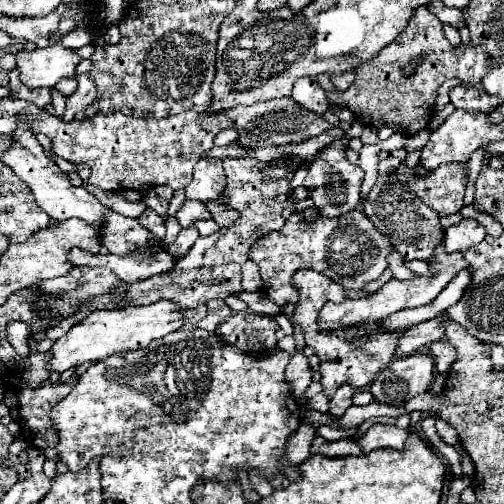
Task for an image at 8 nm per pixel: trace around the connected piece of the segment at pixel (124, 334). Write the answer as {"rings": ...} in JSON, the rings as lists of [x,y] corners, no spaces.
{"rings":[[[160,300],[148,306],[126,306],[116,310],[96,310],[88,314],[82,322],[74,324],[68,334],[64,334],[60,340],[56,340],[52,352],[52,362],[48,364],[48,370],[64,372],[84,362],[104,360],[110,354],[118,350],[136,350],[148,346],[152,340],[158,340],[174,330],[180,330],[184,324],[196,324],[206,316],[206,306],[198,306],[192,310],[180,308],[176,302]]]}

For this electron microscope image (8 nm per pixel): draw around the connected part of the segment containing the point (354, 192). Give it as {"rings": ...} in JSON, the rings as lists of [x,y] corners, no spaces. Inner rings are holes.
{"rings":[[[354,122],[352,128],[346,132],[344,138],[332,142],[330,146],[326,146],[312,162],[310,170],[308,170],[308,176],[304,178],[304,188],[308,188],[312,200],[314,200],[314,208],[326,216],[326,218],[338,218],[350,210],[354,210],[360,202],[360,184],[364,180],[364,172],[362,168],[358,166],[352,166],[348,160],[346,160],[346,146],[348,146],[348,140],[354,138],[354,136],[360,136],[364,130],[364,126],[360,122]]]}

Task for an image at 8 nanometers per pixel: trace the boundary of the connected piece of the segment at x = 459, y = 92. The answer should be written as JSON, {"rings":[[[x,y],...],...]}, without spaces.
{"rings":[[[458,85],[454,87],[449,94],[450,102],[456,108],[464,108],[464,110],[480,110],[490,114],[496,106],[502,104],[502,100],[498,96],[492,96],[488,92],[479,87]]]}

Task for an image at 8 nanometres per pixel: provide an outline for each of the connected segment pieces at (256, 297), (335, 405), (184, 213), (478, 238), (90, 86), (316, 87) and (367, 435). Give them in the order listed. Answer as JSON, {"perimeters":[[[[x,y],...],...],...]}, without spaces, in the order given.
{"perimeters":[[[[260,290],[254,293],[241,292],[237,297],[246,302],[250,309],[258,314],[274,315],[281,312],[280,307],[270,301],[266,294]]],[[[348,384],[340,386],[338,392],[336,392],[336,394],[332,396],[332,400],[330,400],[330,410],[328,410],[328,414],[336,416],[336,418],[344,416],[346,408],[352,404],[352,394],[354,394],[354,390],[352,390]]],[[[186,200],[186,202],[180,206],[180,210],[176,212],[176,220],[180,222],[182,228],[192,226],[192,224],[198,222],[198,220],[210,220],[210,218],[212,218],[212,216],[210,216],[206,204],[204,204],[204,202],[196,202],[196,200]]],[[[464,218],[460,224],[444,230],[444,246],[448,252],[464,252],[468,250],[468,246],[482,242],[484,236],[486,236],[484,226],[480,226],[472,218]]],[[[80,74],[78,78],[78,88],[76,92],[66,100],[66,112],[64,112],[64,118],[66,122],[74,120],[74,116],[78,112],[82,112],[86,106],[90,106],[96,98],[96,84],[92,82],[92,78],[88,74]]],[[[300,78],[300,82],[296,82],[292,90],[292,98],[300,102],[300,106],[304,106],[306,110],[318,114],[324,114],[330,108],[326,90],[316,82],[316,78]]],[[[374,424],[364,434],[354,434],[352,440],[356,440],[364,454],[376,448],[404,448],[404,440],[408,438],[408,430],[398,426],[386,426],[386,424]]]]}

